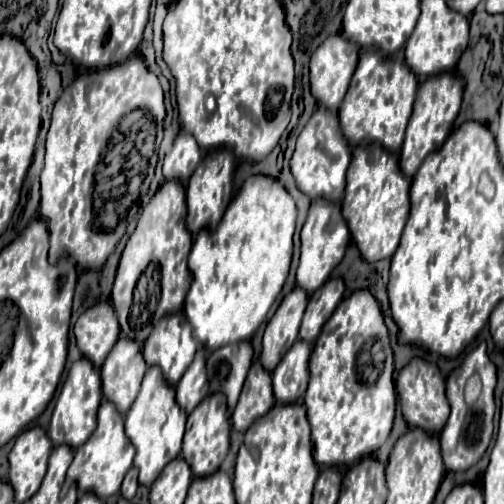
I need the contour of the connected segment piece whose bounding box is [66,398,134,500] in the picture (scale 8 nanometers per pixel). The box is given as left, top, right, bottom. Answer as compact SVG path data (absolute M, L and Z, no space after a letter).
M104 398L100 404L100 410L98 410L96 430L92 432L92 436L88 438L86 444L82 444L80 448L74 450L74 460L68 468L66 486L74 484L78 488L78 494L92 492L100 500L106 500L108 496L114 496L120 492L122 480L124 480L126 472L132 468L132 460L134 460L134 446L128 440L128 436L124 434L124 418Z

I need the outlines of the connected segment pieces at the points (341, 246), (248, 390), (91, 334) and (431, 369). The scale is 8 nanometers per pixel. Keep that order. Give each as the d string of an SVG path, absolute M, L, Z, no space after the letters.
M312 202L300 238L302 238L302 254L296 272L296 284L306 294L314 294L320 286L324 286L332 270L342 262L346 246L350 242L350 230L346 226L346 220L342 218L340 206L332 206L332 202Z
M254 362L248 372L238 406L232 414L234 428L244 434L254 424L254 420L262 418L272 406L274 406L272 376L262 368L260 362Z
M106 302L92 306L78 318L74 326L74 334L78 340L80 352L96 368L100 368L104 364L104 358L108 356L108 352L112 350L112 346L120 336L120 326L118 326L114 308Z
M414 358L406 368L402 368L402 372L398 374L396 380L396 392L400 398L400 406L402 406L402 414L408 422L410 428L420 428L432 436L438 436L440 430L444 428L444 422L448 420L450 414L450 406L446 400L446 384L444 384L444 376L438 370L438 366L424 362L420 358Z

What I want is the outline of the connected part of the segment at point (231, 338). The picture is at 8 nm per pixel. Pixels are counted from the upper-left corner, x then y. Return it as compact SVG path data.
M250 176L238 196L230 202L224 218L216 230L202 230L188 256L188 268L192 272L192 284L184 302L184 314L192 324L192 336L208 350L216 350L226 344L250 340L258 326L266 320L268 310L278 298L292 262L292 236L296 228L296 202L284 190L284 186L268 176Z

